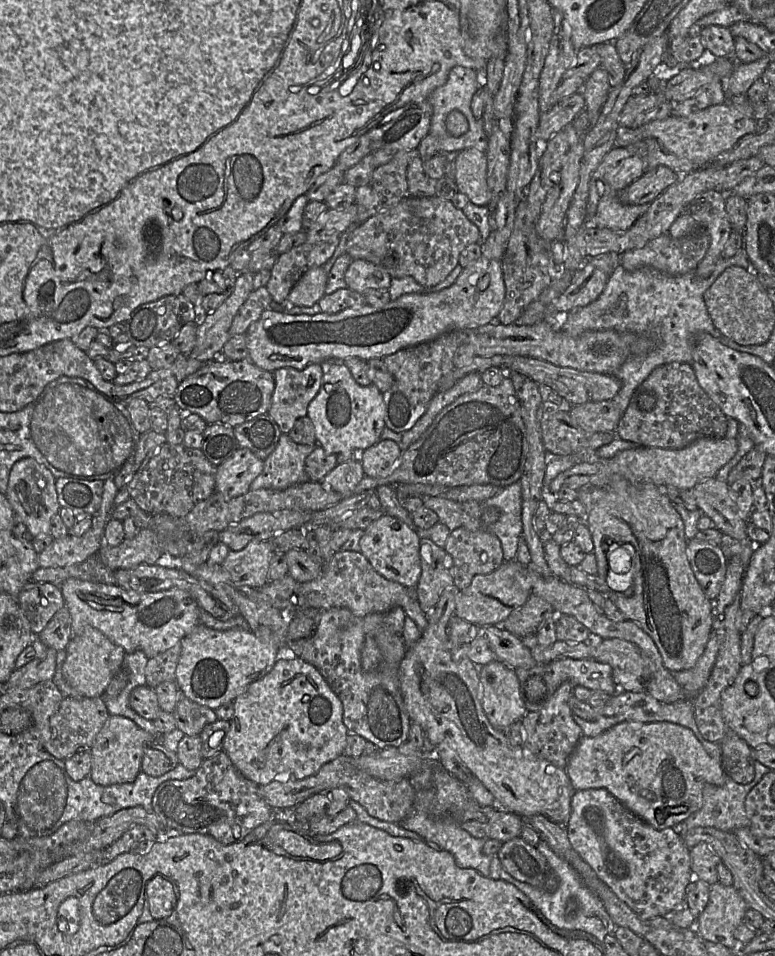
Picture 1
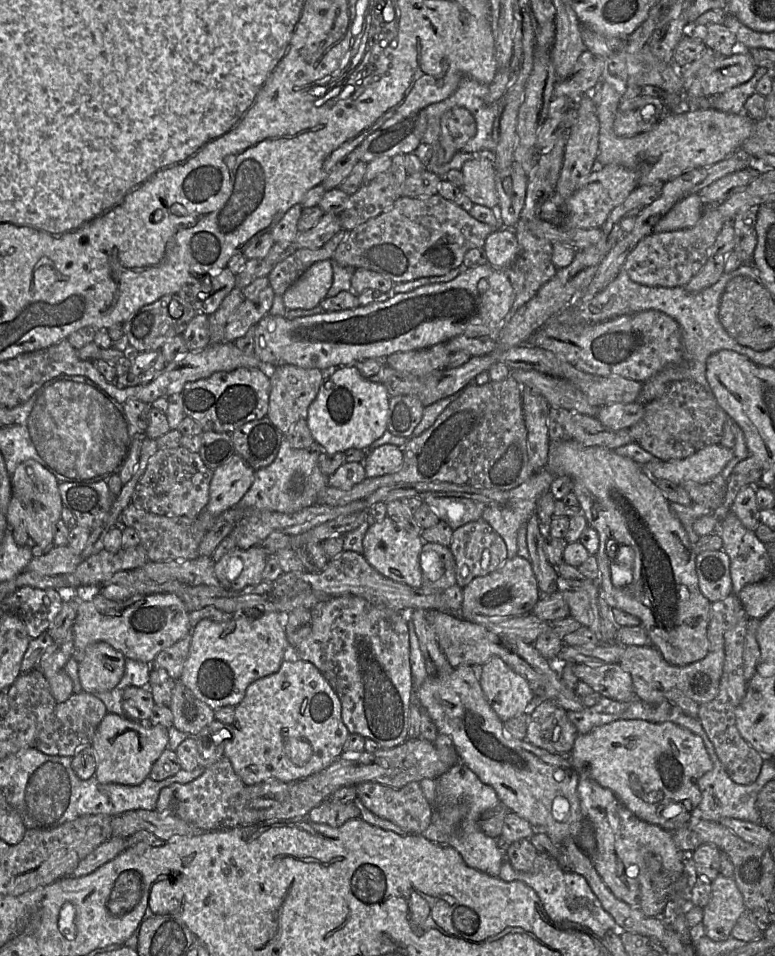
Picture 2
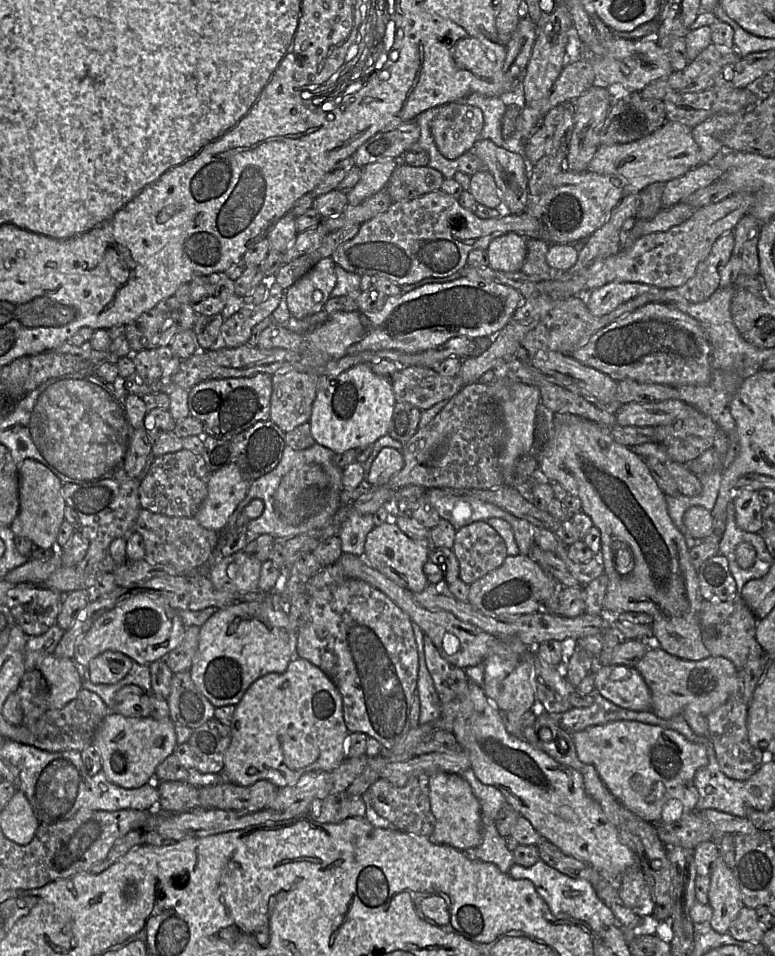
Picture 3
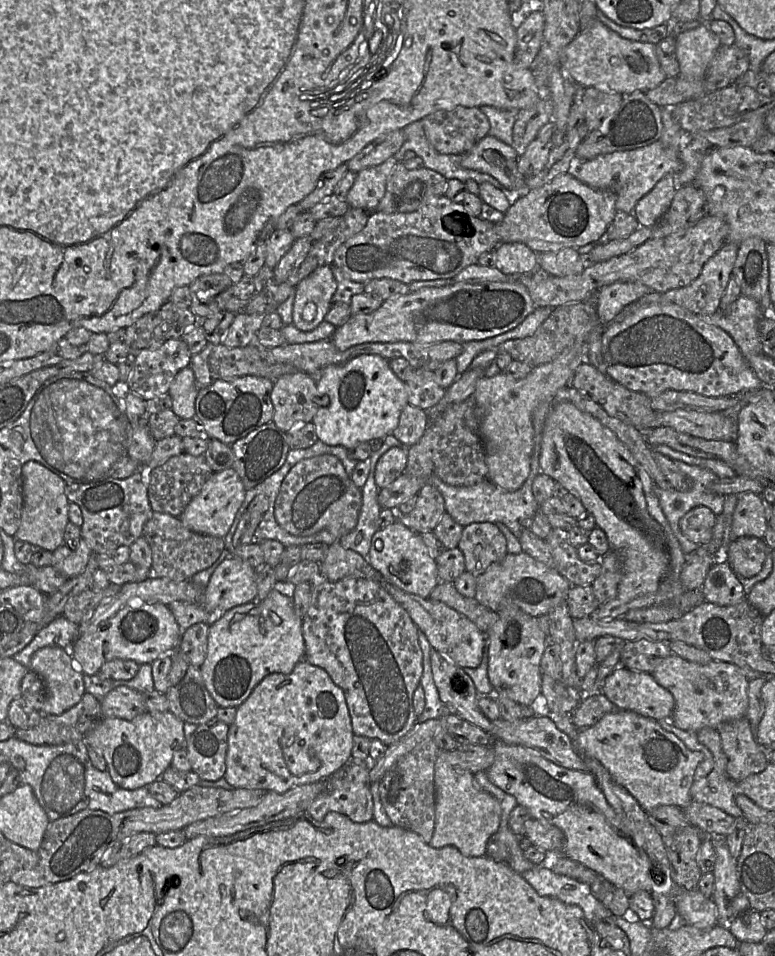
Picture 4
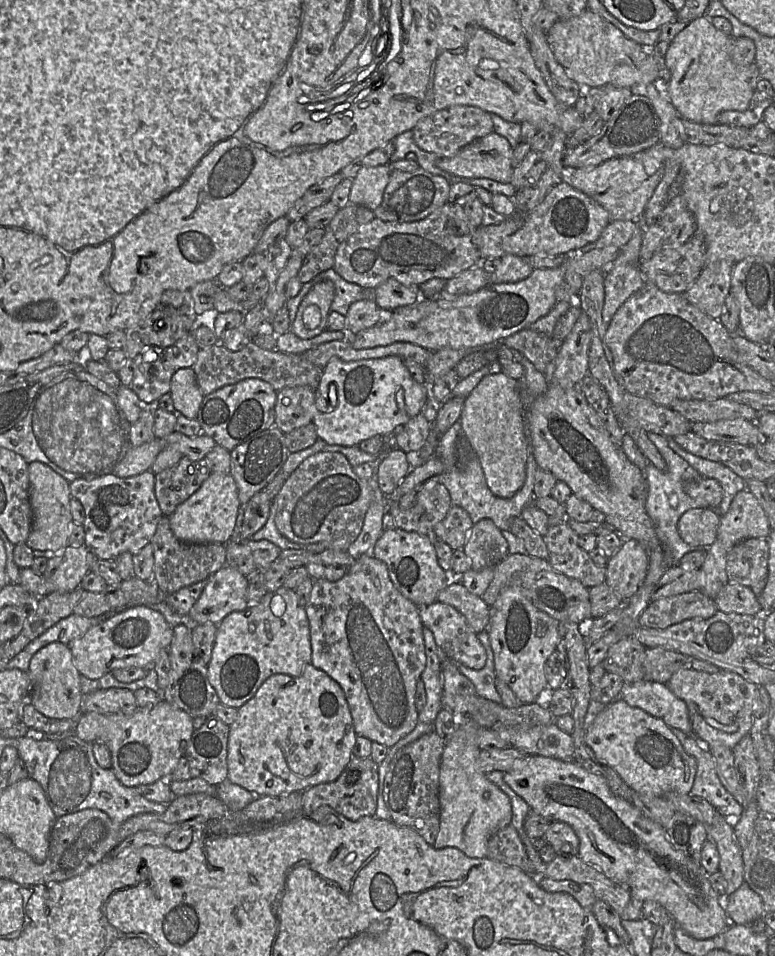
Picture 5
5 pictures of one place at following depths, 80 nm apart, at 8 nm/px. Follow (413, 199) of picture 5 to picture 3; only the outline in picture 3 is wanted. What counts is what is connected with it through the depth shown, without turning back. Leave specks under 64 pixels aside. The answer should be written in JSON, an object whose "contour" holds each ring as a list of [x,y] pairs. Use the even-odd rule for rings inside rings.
{"contour":[[[398,162],[386,190],[393,202],[412,200],[440,190],[444,176],[429,166],[415,167]]]}

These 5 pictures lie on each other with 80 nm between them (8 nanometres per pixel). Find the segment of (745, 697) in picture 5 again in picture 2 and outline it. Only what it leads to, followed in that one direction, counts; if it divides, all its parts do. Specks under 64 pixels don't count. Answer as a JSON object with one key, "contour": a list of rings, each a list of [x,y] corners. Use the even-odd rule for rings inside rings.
{"contour":[[[627,645],[618,664],[631,674],[636,698],[646,703],[659,704],[665,700],[667,691],[677,689],[701,705],[712,701],[718,695],[724,660],[724,650],[709,651],[697,662],[676,666],[668,663],[654,646]]]}

